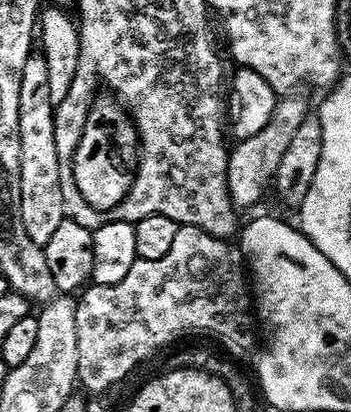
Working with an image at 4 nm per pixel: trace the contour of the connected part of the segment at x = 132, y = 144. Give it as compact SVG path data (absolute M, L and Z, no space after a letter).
M93 96L89 104L86 123L80 132L76 154L72 156L72 174L82 199L86 199L86 203L90 203L90 207L112 209L125 197L132 186L134 162L138 157L138 134L131 117L128 116L124 106L116 100L115 96L100 96Z

